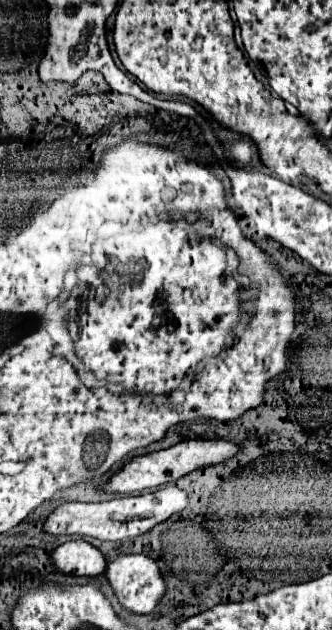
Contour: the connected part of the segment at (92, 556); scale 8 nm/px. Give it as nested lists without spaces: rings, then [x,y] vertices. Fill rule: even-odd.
[[[72,539],[52,553],[52,563],[62,573],[96,577],[106,571],[106,557],[84,539]]]

